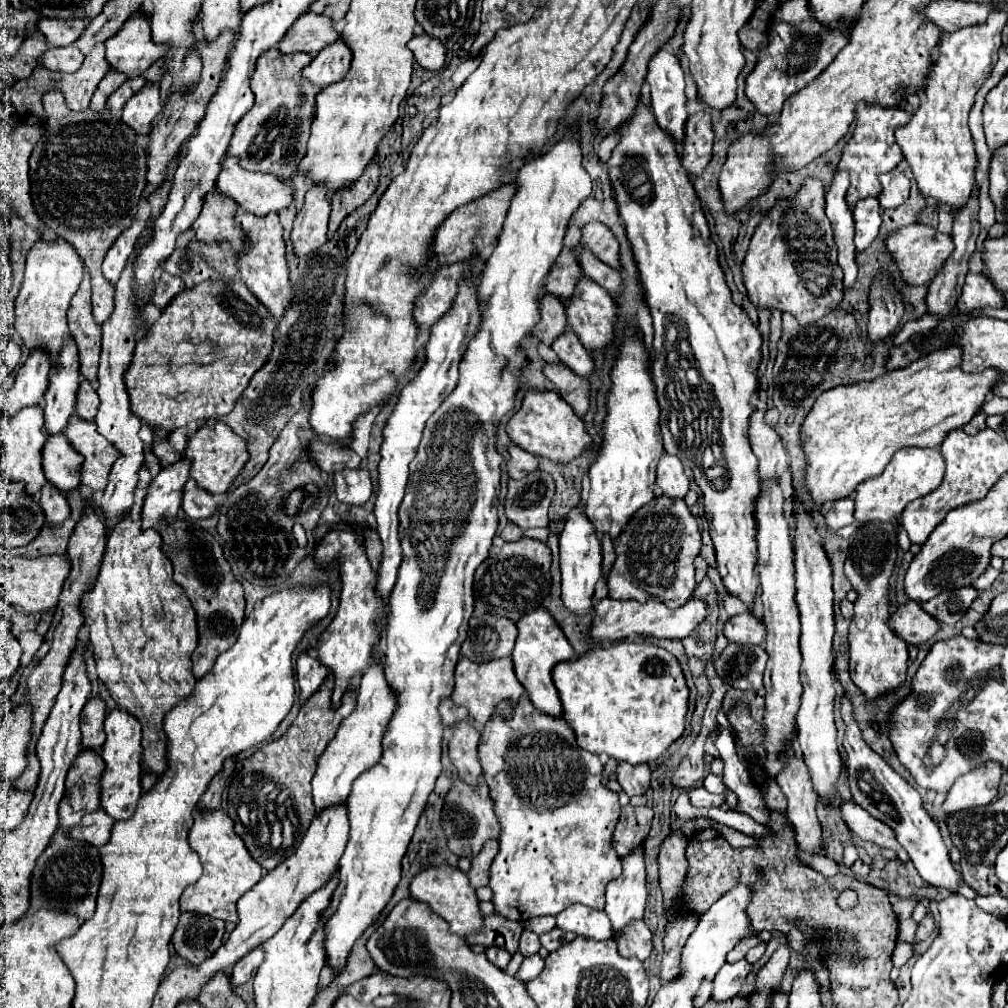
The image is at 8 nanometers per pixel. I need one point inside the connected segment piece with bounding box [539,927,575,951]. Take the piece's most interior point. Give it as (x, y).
(556, 938)

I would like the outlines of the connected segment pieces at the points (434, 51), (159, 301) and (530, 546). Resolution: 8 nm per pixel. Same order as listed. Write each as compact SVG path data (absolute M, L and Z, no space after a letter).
M421 35L421 37L413 37L409 41L409 49L415 55L415 61L429 71L437 71L443 67L445 63L445 47L439 39L433 39L429 35Z
M163 273L161 279L155 283L155 291L153 291L151 301L155 303L155 307L165 309L167 303L169 303L179 291L183 291L181 279L179 279L179 277L173 277L173 275L169 275L169 273Z
M521 537L519 541L493 547L489 557L475 571L475 611L519 621L525 613L543 607L551 593L549 567L551 551L543 541Z

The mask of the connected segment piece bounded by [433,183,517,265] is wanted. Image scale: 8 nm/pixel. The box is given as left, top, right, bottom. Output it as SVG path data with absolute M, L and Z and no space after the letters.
M509 183L505 187L499 187L497 191L469 203L463 207L457 207L441 225L437 231L437 239L433 241L433 253L439 257L441 265L451 265L457 261L465 261L473 253L483 253L489 247L497 245L497 239L503 231L505 215L509 209L509 203L513 195L517 193L517 185Z

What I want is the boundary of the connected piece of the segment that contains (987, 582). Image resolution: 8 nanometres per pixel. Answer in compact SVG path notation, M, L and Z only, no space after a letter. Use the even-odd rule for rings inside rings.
M989 567L989 569L987 569L987 571L973 583L973 589L975 589L975 591L985 591L985 589L989 589L997 575L999 575L999 571L993 569L993 567Z

